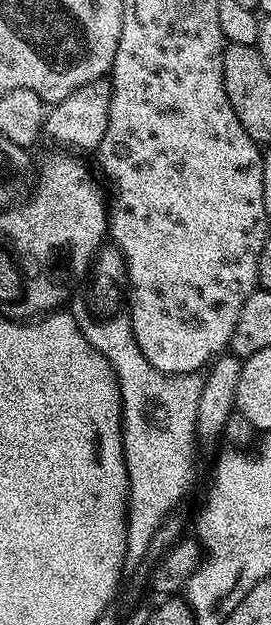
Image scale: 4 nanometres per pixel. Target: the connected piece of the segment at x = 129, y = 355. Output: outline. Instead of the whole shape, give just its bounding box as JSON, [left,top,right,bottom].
[69,298,203,548]

